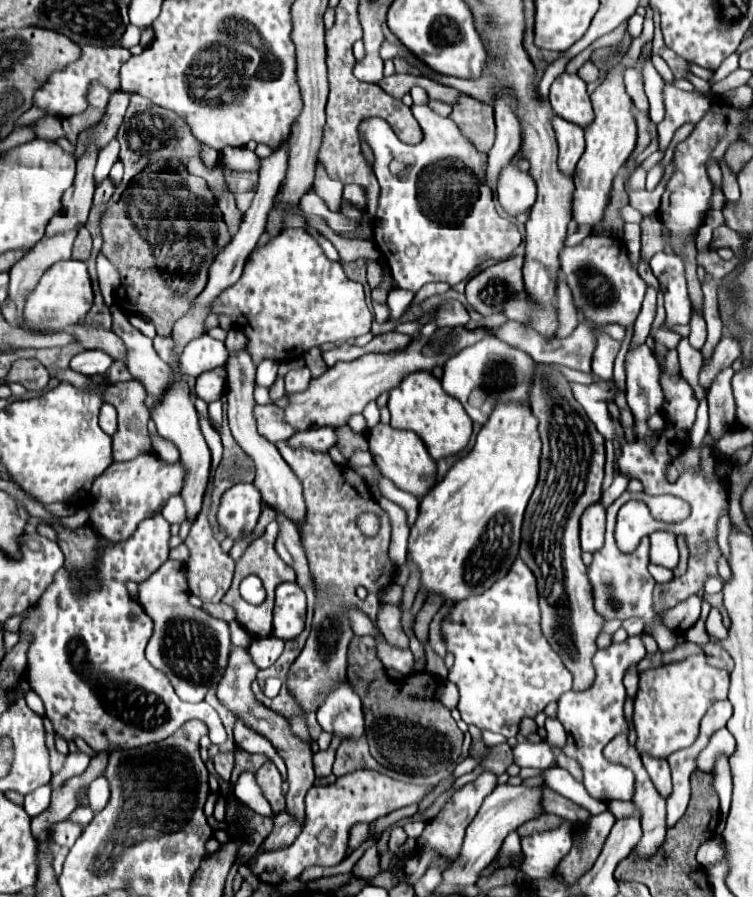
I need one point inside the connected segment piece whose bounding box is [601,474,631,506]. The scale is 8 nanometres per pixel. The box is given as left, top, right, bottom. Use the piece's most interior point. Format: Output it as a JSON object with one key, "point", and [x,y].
{"point":[620,483]}

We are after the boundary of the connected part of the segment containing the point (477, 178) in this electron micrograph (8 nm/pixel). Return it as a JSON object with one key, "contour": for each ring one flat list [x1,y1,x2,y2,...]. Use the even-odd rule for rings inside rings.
{"contour":[[413,104,411,110,425,134,423,142,415,146,397,140,395,132,387,122,383,122,383,118,363,120,359,130,375,154,373,172,381,186,379,208,373,218,373,242,389,266,397,286,417,292,427,282,447,282,451,286,459,284,471,276,483,256,491,256,493,260,511,256,521,244,521,234,513,222,501,218,493,208,491,190,485,182,485,154,479,154,475,146,459,134,459,128,451,122,451,118,439,116,427,104]]}

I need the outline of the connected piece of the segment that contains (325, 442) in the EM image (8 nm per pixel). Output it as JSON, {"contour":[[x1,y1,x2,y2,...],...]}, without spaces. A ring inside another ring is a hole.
{"contour":[[323,428,323,430,307,430,307,432,295,432,287,444,291,448,307,448,313,452,329,452,329,448,335,444,335,428]]}

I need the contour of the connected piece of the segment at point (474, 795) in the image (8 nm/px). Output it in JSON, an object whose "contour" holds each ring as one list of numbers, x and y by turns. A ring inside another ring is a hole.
{"contour":[[483,770,477,780,469,782,469,784,465,784,461,790,457,790,457,792,453,794,453,798,445,804,445,808,443,808,433,820,427,822,427,826,425,826,425,830,423,830,423,834,421,834,421,840,423,840,421,850,435,848,435,850,439,850,439,854,449,856,449,858,453,860,455,854,459,854,459,850,461,850,465,828,471,824,471,820,473,820,473,816,477,814,477,810,481,808,485,796,489,796,489,794,493,792,495,784,497,784,497,776,495,776,491,770]]}

